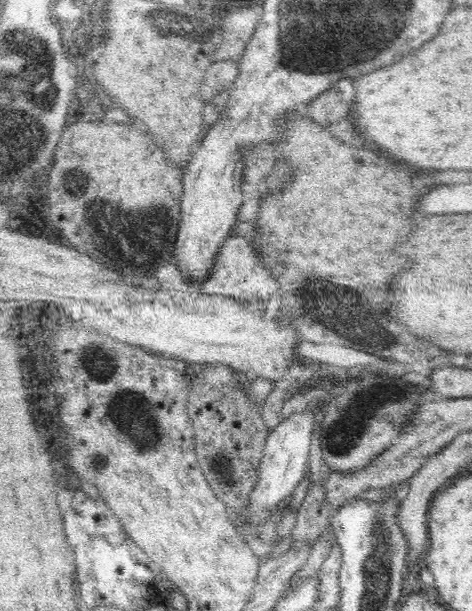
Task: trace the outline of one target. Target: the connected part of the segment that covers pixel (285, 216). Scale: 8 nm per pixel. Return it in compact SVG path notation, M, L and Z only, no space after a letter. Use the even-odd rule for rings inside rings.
M297 112L287 120L277 146L285 162L297 172L293 172L293 180L283 190L263 194L255 217L257 228L247 239L261 264L278 280L280 293L287 294L280 302L281 316L287 310L293 314L292 325L297 328L301 341L350 346L375 354L379 359L398 364L405 362L400 366L406 367L415 362L427 368L449 364L449 354L435 348L431 342L413 338L407 326L387 320L395 318L391 314L397 314L397 310L391 308L387 282L409 268L409 262L397 256L393 248L409 236L415 204L418 204L417 198L420 200L419 190L409 178L412 170L407 172L403 164L391 164L377 156L375 162L371 162L371 152L343 144L339 138L333 138L325 126ZM317 268L319 282L303 282L317 280ZM363 274L365 290L355 290L353 286ZM327 284L347 288L333 290L327 288ZM309 326L331 326L329 330L335 332L335 338L323 332L323 328L311 336L303 334Z

